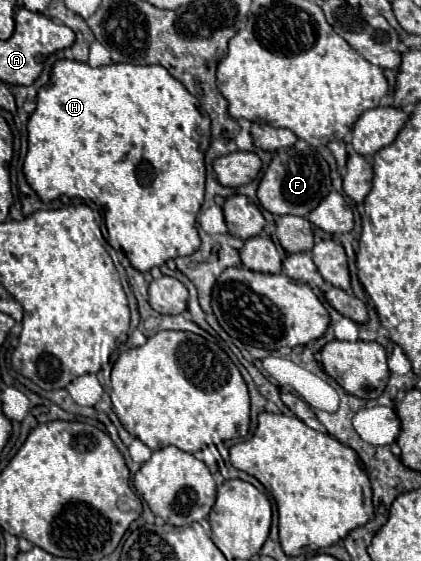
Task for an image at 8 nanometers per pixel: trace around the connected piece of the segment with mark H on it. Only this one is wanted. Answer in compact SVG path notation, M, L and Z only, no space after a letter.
M58 61L52 69L50 83L38 91L36 111L28 120L28 153L24 159L24 175L28 185L38 193L42 201L58 199L60 195L78 197L84 201L94 201L104 211L106 229L108 229L108 243L122 251L134 269L150 271L152 267L164 265L168 259L192 255L200 247L200 237L196 231L196 215L202 207L205 195L206 168L204 153L210 145L208 135L208 115L202 115L196 105L196 97L188 93L188 89L176 81L164 67L160 65L130 65L130 63L110 63L106 67L90 67L88 63L80 61Z

